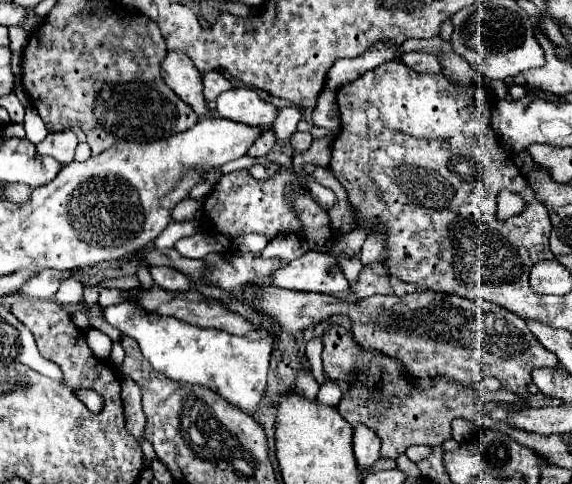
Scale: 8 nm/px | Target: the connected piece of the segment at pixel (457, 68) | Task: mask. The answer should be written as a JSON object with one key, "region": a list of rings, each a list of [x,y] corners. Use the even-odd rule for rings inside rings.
{"region":[[[433,36],[431,40],[407,40],[401,44],[401,48],[403,52],[427,52],[437,56],[441,70],[455,84],[480,84],[482,81],[479,72],[471,70],[471,66],[467,66],[467,62],[463,62],[463,58],[453,52],[451,42],[441,40],[439,36]]]}

